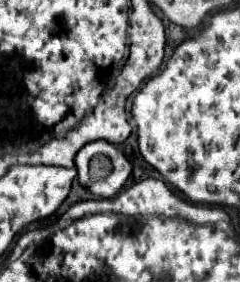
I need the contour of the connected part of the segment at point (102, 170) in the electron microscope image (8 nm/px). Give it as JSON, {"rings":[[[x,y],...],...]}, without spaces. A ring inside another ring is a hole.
{"rings":[[[88,143],[74,159],[78,183],[96,197],[114,197],[132,173],[126,155],[112,143]]]}

